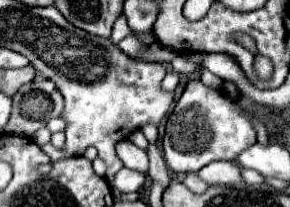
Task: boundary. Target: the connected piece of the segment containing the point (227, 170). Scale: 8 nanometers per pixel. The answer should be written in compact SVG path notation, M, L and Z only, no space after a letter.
M212 162L204 166L198 176L208 186L236 186L242 182L242 168L232 162Z

